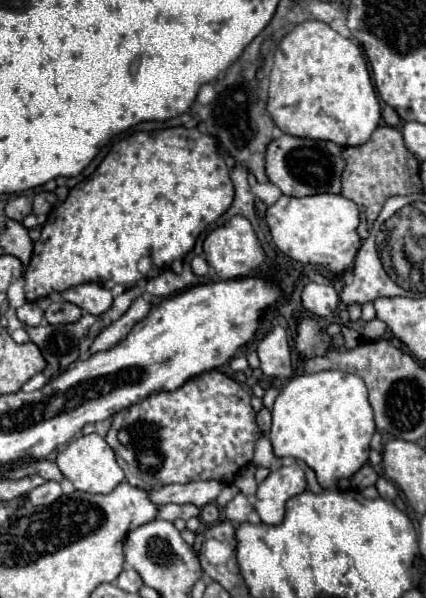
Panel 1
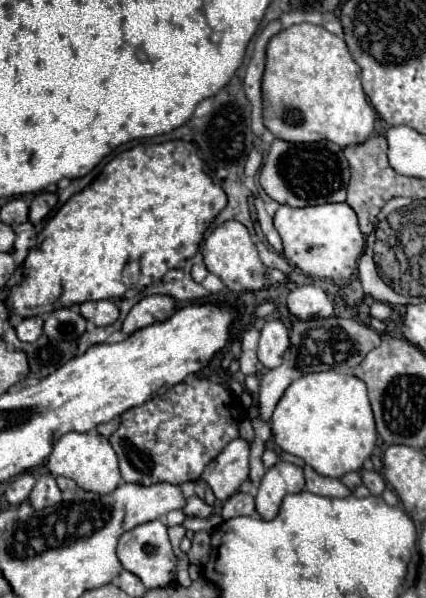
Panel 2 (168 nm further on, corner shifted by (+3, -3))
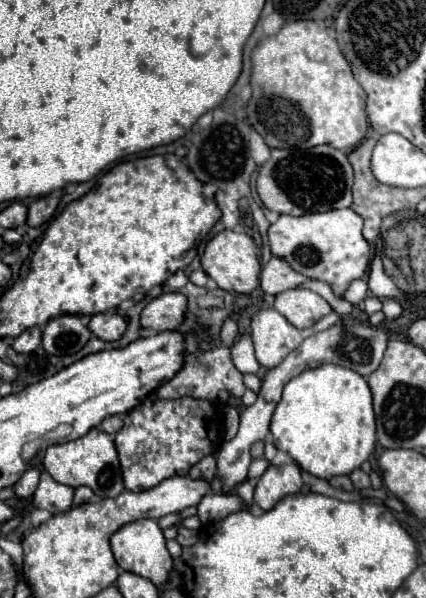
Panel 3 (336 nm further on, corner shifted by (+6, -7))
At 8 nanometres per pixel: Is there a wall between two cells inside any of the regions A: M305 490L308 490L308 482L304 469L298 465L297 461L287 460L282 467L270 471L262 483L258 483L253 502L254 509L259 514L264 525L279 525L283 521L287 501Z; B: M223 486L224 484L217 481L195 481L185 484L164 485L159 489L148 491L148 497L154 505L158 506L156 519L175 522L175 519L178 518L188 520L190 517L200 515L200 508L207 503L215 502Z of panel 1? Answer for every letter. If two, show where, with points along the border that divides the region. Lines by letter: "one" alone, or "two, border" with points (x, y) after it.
A: one
B: two, border (158, 506), (170, 502), (175, 504), (194, 504), (199, 508)

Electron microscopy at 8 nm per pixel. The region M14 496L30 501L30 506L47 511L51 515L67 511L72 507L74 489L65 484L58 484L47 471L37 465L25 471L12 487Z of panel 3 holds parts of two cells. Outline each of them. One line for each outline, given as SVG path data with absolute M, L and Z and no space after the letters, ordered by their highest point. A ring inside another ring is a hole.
M37 465L32 466L29 470L25 471L18 482L12 487L14 491L14 496L17 498L26 501L30 501L33 497L33 494L39 484L41 468Z
M41 470L39 484L30 500L30 506L55 515L72 507L73 496L74 489L71 486L58 484L47 471Z

